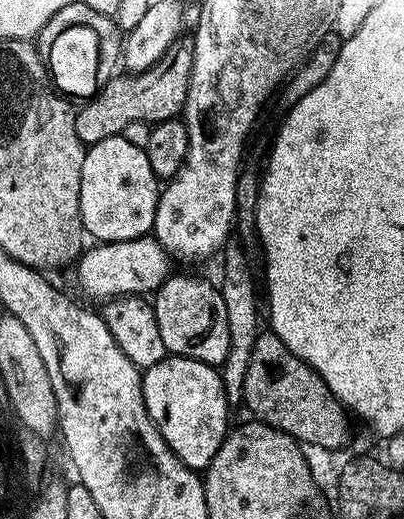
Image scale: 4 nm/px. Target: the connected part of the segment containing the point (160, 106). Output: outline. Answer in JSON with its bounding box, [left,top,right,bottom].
[75,39,195,147]

